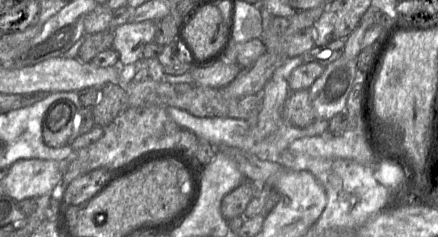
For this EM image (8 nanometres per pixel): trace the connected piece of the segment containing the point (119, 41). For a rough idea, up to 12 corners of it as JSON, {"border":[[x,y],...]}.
{"border":[[155,21],[125,23],[114,30],[119,65],[133,68],[153,42]]}

